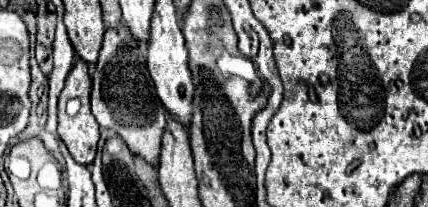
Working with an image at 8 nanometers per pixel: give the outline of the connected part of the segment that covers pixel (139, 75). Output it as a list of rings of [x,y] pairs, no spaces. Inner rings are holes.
[[[119,22],[117,28],[105,30],[103,46],[93,72],[91,110],[99,126],[115,130],[133,154],[143,156],[153,166],[159,162],[167,110],[159,104],[159,96],[155,96],[155,86],[147,72],[147,62],[139,42],[131,36],[131,30],[123,22]]]

